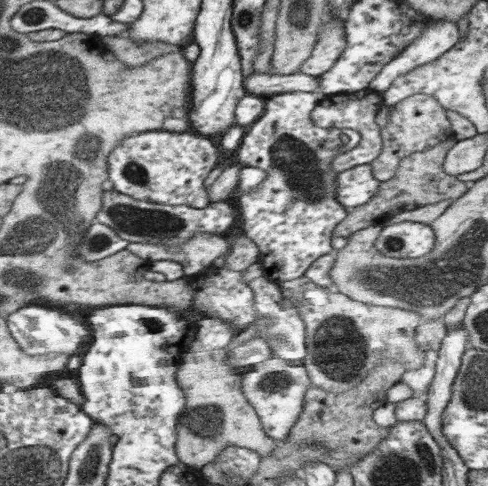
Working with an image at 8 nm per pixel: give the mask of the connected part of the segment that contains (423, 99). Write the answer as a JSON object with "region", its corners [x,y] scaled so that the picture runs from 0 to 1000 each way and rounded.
{"region":[[[855,193],[855,198],[838,198],[830,202],[830,210],[818,210],[814,218],[801,218],[797,226],[797,251],[793,259],[781,267],[781,284],[785,284],[785,313],[756,337],[764,346],[764,362],[777,374],[789,374],[797,366],[805,366],[818,333],[859,309],[871,309],[879,300],[900,296],[904,288],[924,284],[924,259],[912,243],[912,222],[904,222],[904,214],[895,214],[895,206],[871,198],[871,193]]]}

